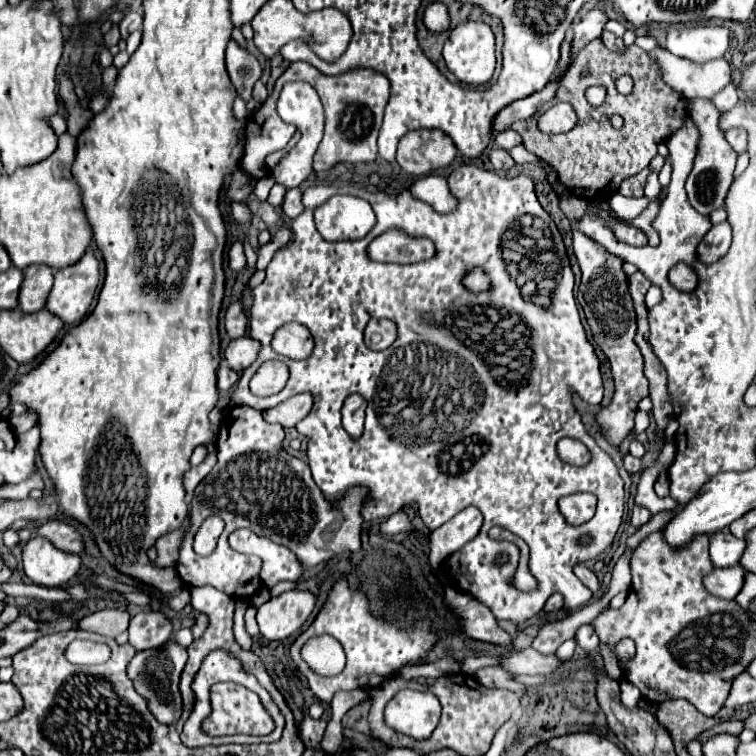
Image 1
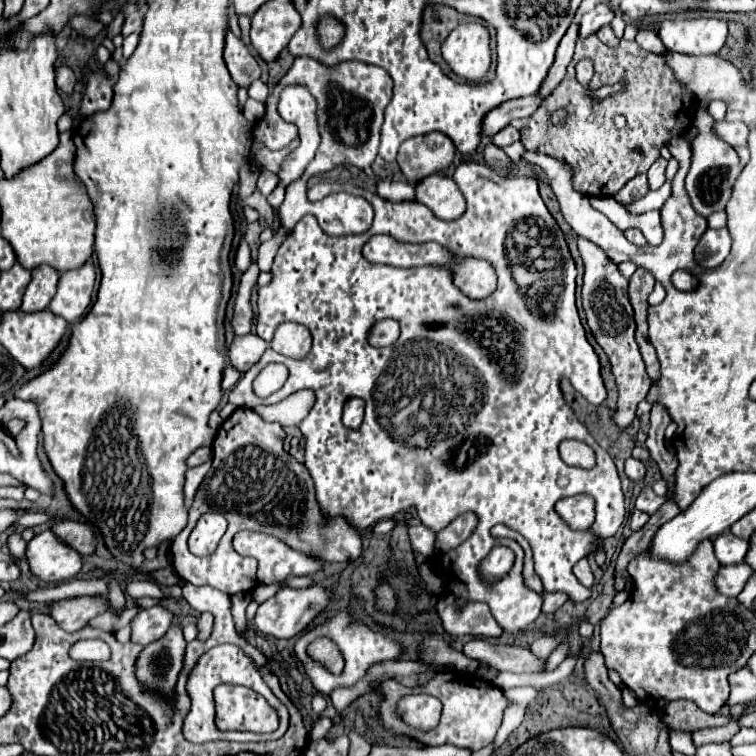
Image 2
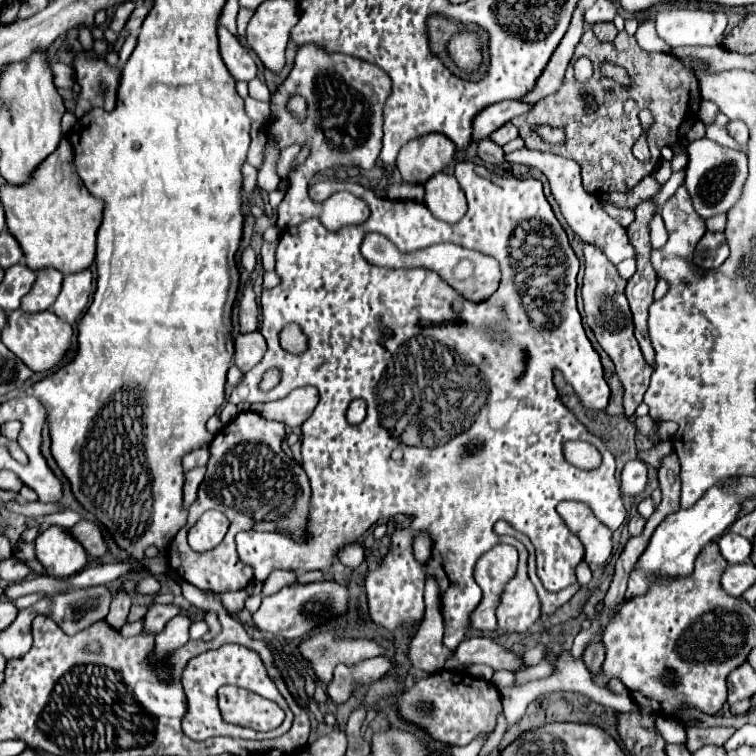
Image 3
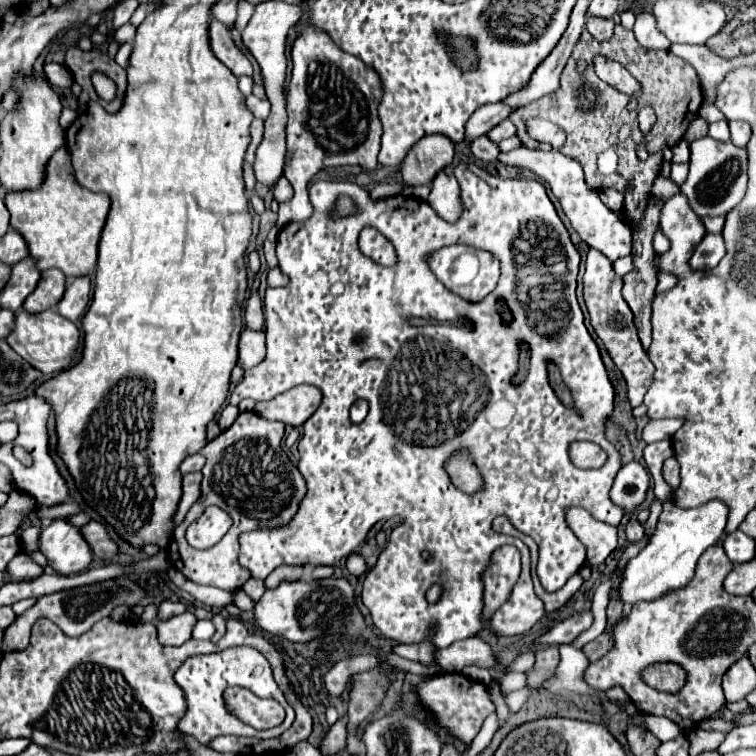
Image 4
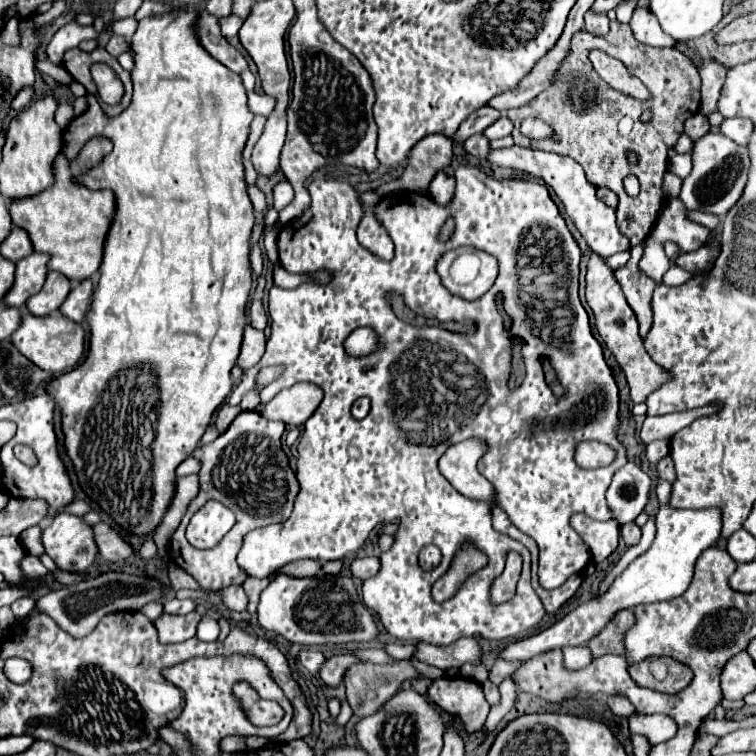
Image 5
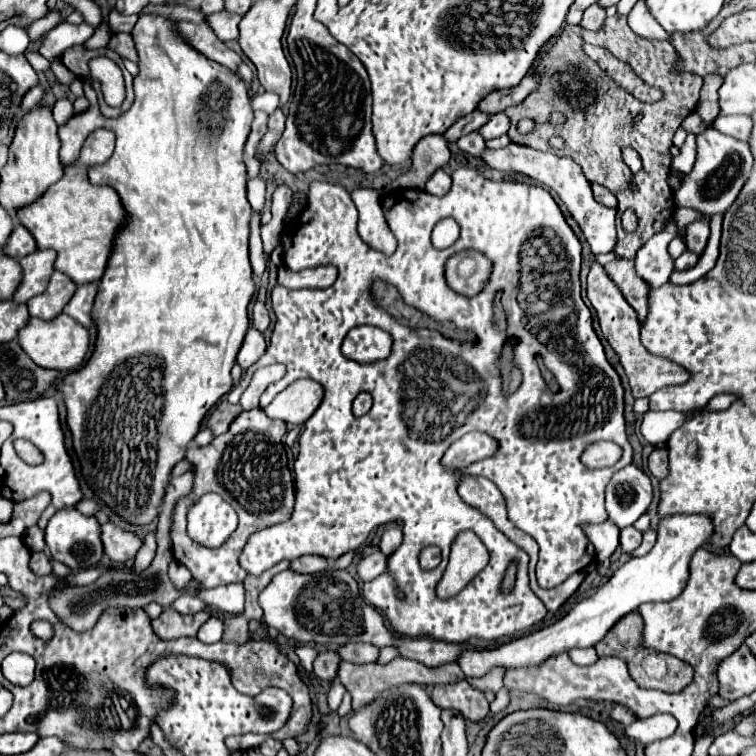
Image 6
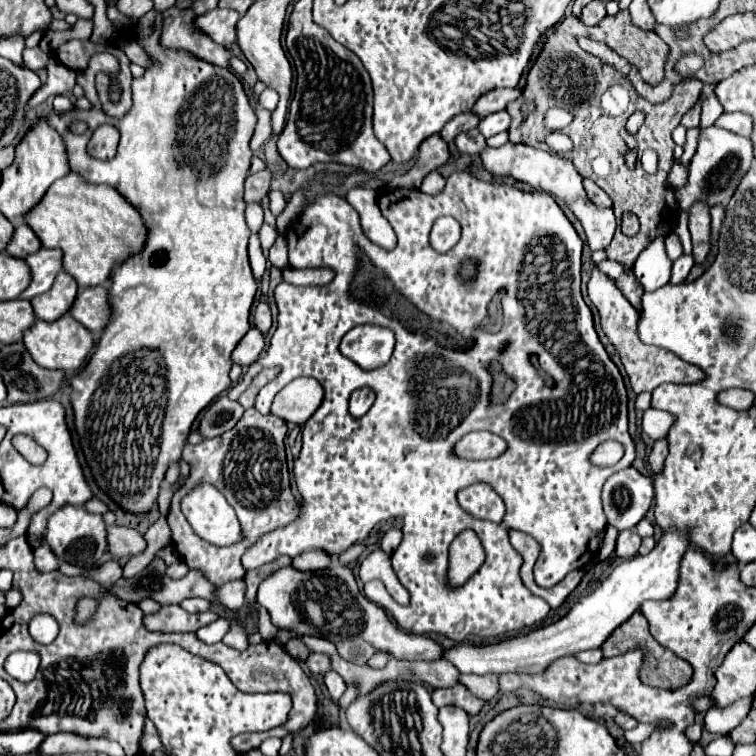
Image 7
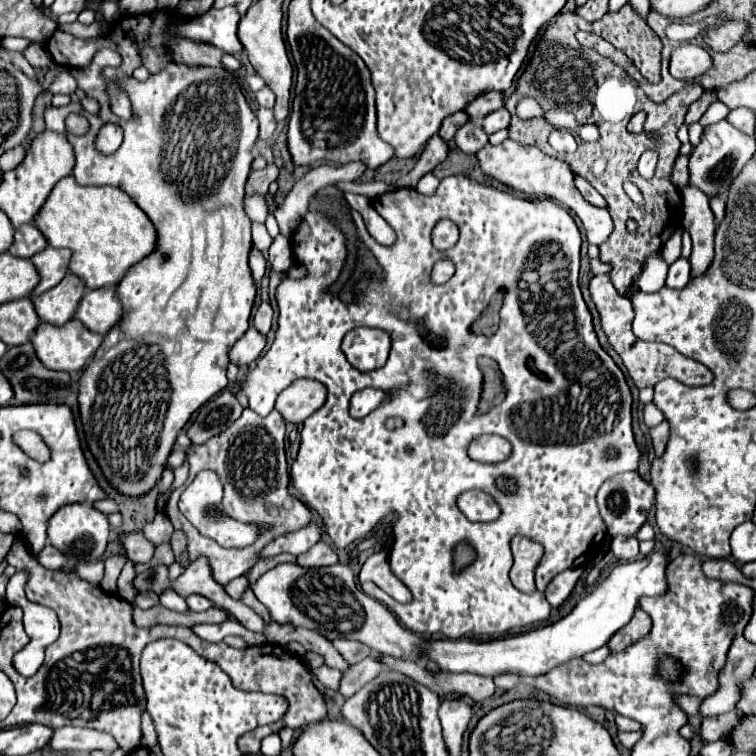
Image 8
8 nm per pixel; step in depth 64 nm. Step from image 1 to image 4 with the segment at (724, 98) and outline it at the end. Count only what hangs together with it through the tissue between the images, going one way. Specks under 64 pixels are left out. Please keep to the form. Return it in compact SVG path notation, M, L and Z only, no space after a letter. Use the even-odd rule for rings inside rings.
M722 119L718 122L709 124L708 136L720 140L721 142L730 141L730 131L728 128L728 121Z

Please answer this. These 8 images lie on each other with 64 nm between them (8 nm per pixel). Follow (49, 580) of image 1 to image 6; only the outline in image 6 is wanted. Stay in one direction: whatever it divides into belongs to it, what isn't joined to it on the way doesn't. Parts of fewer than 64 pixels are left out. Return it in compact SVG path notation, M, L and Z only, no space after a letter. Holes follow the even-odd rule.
M64 508L64 510L58 510L46 530L46 544L48 544L48 550L50 550L50 556L66 566L70 566L74 572L82 570L82 568L92 568L100 562L102 554L104 554L104 546L102 546L102 540L100 540L100 524L94 516L84 516L80 514L76 508Z

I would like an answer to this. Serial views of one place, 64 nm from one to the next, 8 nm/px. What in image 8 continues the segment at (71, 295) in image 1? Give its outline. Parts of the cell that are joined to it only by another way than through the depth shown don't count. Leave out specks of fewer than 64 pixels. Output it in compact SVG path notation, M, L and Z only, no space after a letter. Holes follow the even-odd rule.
M116 286L86 292L74 316L86 324L86 328L106 334L122 316L122 304L118 300Z

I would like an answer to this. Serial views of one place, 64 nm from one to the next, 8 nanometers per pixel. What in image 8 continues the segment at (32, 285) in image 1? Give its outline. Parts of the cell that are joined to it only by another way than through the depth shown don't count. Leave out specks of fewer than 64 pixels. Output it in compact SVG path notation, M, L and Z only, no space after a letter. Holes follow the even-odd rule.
M66 274L66 278L58 286L36 296L34 306L44 322L64 324L74 316L84 292L86 284L78 276Z

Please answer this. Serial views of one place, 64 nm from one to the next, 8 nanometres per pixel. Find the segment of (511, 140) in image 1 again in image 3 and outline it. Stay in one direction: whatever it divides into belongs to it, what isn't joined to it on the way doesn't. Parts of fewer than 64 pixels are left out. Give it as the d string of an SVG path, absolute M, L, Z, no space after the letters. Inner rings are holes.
M506 122L506 124L504 124L504 126L500 126L496 132L492 132L492 134L490 134L490 140L492 140L492 142L496 142L496 144L500 144L500 146L504 146L506 142L514 140L516 136L518 136L516 126L514 126L512 122Z

